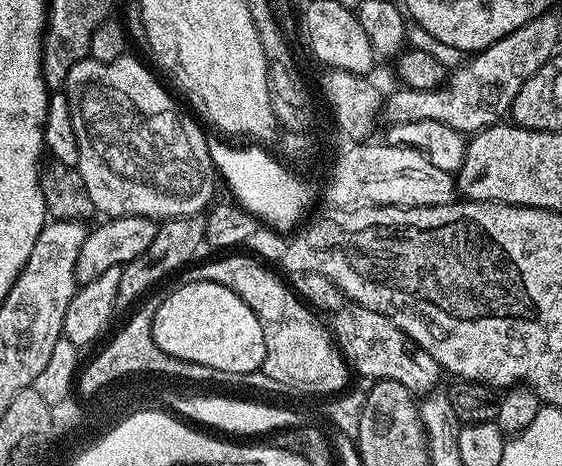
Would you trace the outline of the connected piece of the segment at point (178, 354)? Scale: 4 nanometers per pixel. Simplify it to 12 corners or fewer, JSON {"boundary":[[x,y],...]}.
{"boundary":[[176,284],[153,315],[162,353],[262,370],[257,315],[229,287]]}

